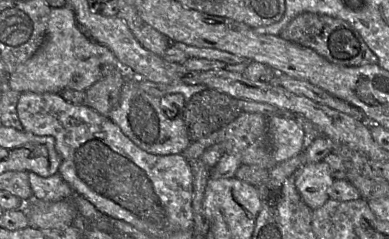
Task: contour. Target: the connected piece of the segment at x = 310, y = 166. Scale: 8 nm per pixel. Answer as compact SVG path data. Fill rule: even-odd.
M323 160L306 163L295 178L295 187L303 202L313 211L328 199L328 188L333 182L329 167Z

